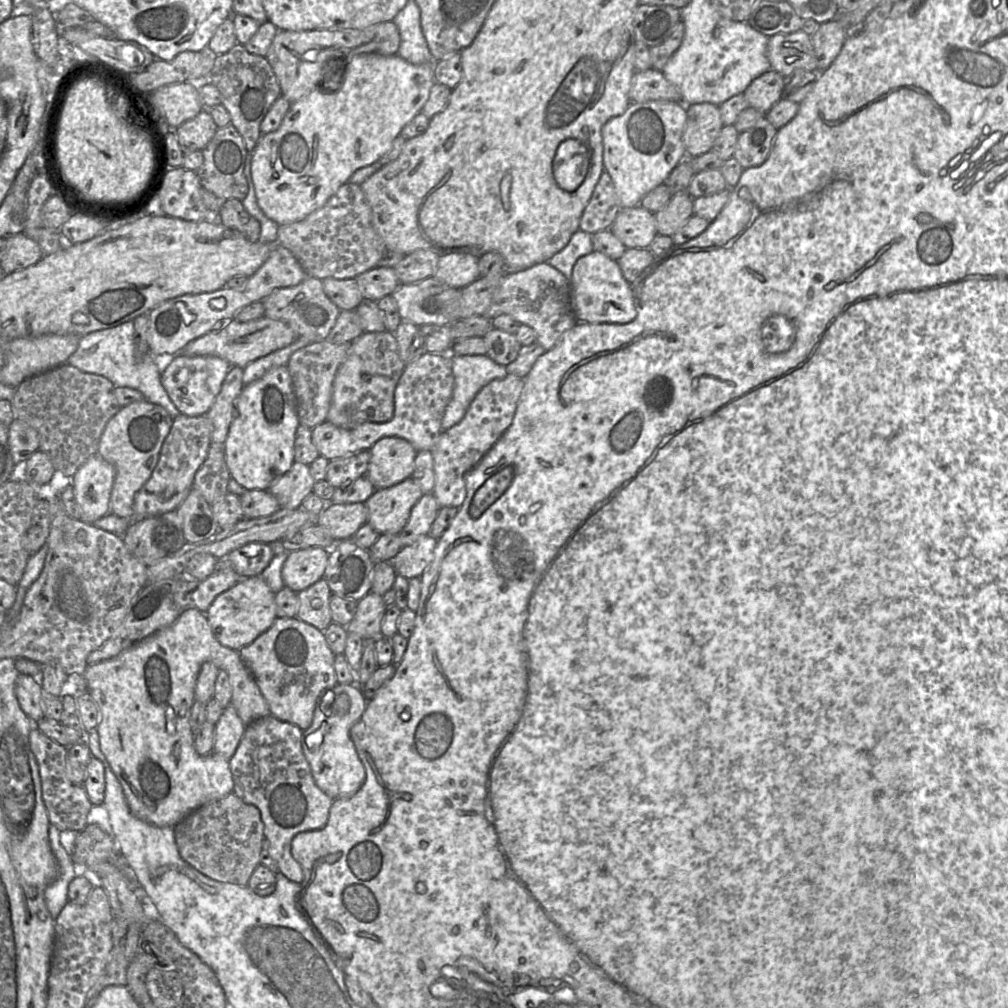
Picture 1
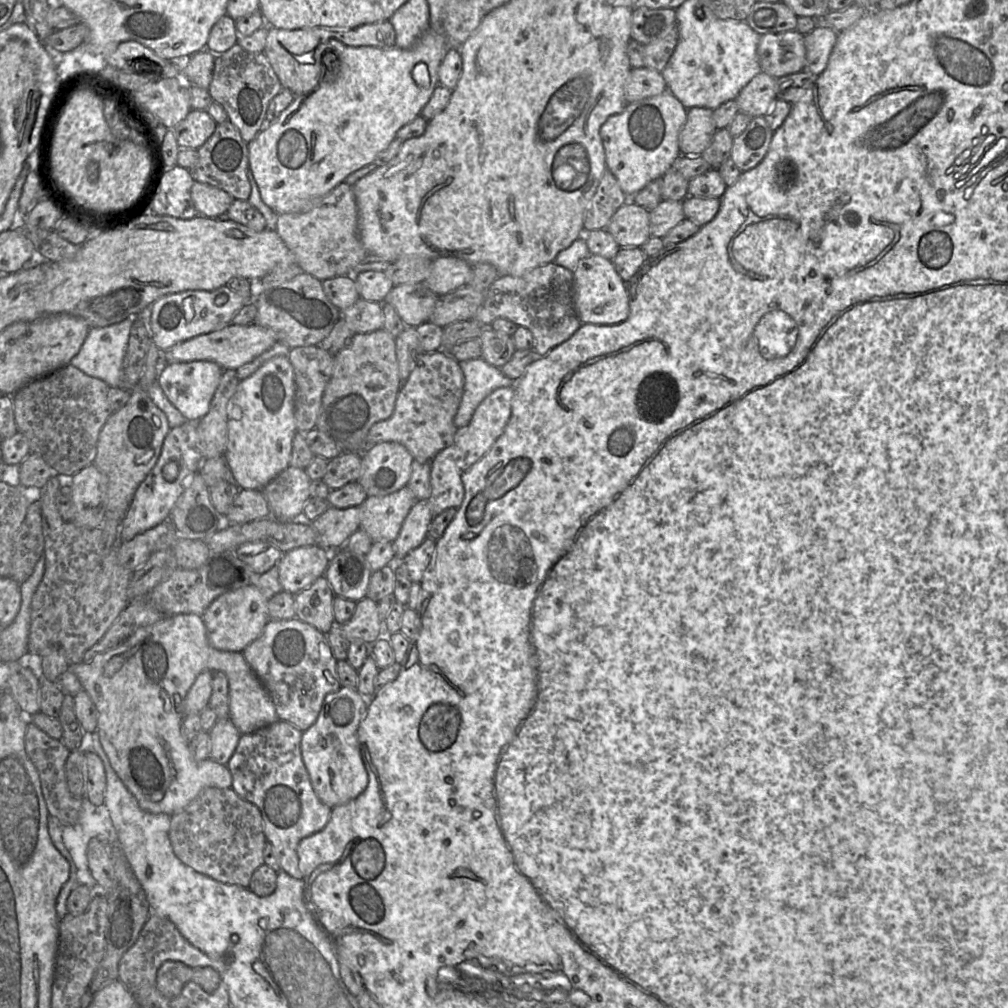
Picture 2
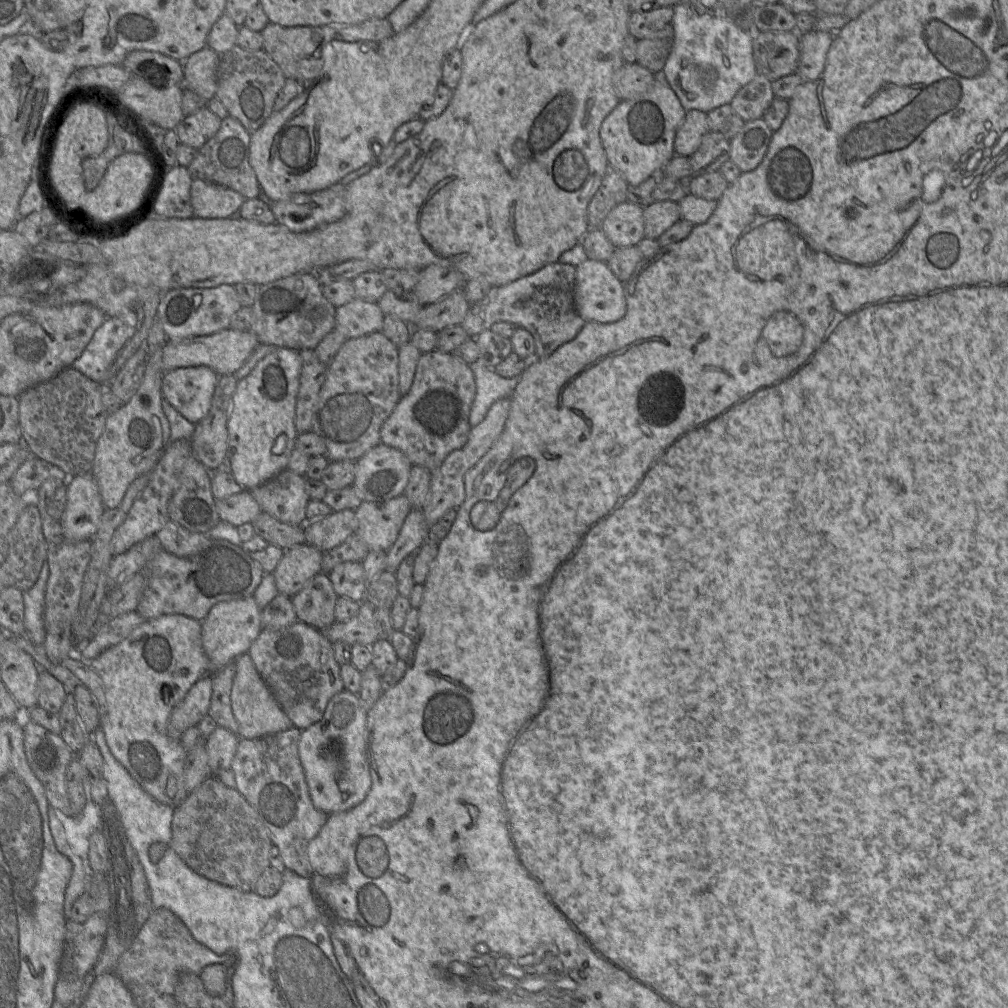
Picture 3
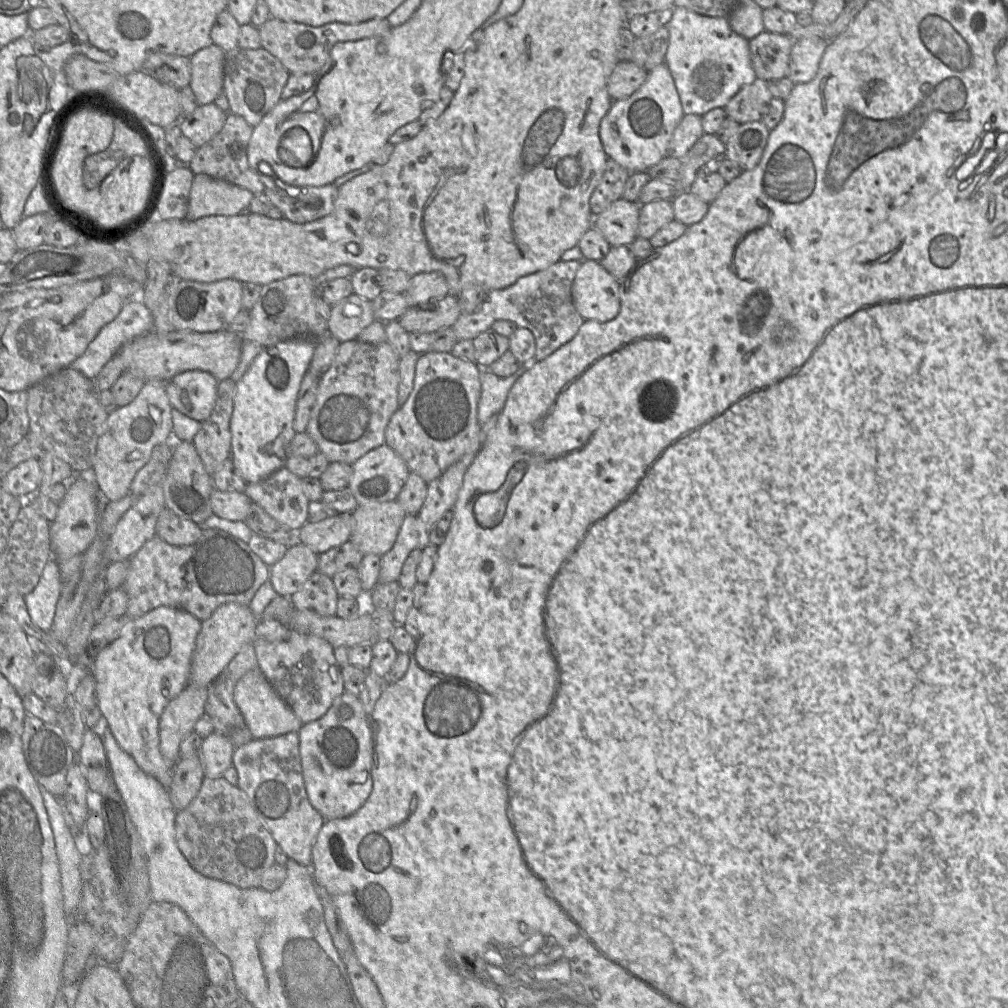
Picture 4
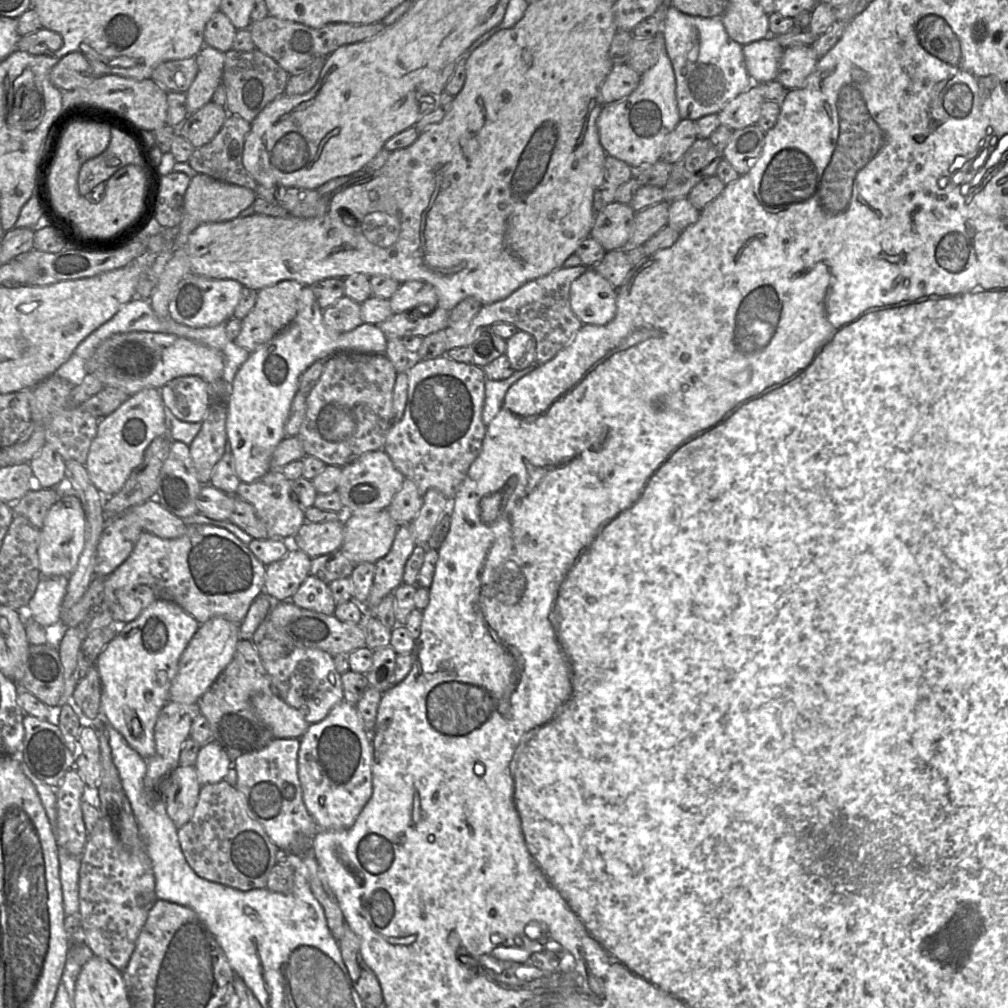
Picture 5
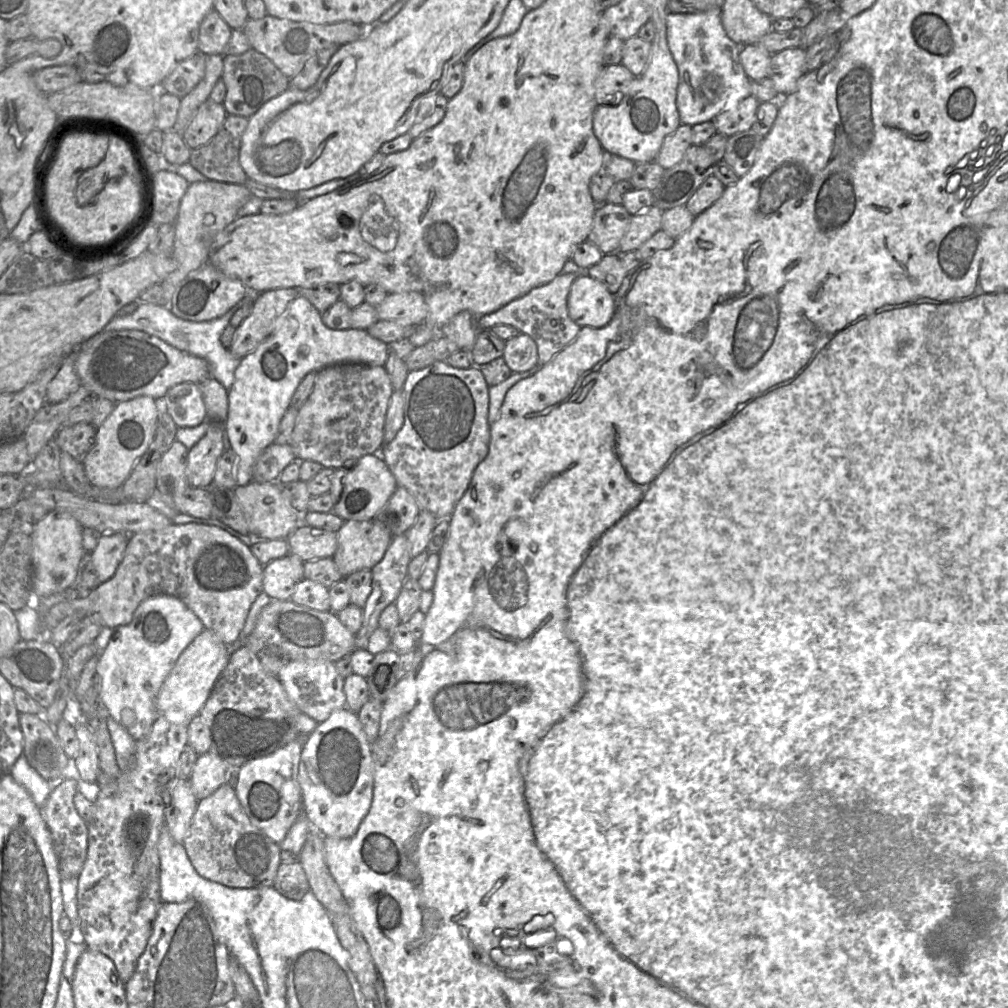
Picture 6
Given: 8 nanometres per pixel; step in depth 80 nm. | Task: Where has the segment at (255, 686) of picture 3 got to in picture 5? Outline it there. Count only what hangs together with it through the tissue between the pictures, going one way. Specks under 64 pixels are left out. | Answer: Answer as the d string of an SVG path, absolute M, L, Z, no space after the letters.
M274 692L257 693L251 702L256 715L270 728L275 738L300 739L310 725L298 710Z

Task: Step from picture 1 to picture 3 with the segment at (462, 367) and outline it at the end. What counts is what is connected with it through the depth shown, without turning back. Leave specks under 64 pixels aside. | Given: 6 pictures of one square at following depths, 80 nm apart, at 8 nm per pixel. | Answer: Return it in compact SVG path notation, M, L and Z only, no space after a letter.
M479 360L470 364L470 368L476 385L475 398L469 414L469 424L473 428L485 418L494 402L511 398L520 376L502 377L494 370L494 367L487 366Z

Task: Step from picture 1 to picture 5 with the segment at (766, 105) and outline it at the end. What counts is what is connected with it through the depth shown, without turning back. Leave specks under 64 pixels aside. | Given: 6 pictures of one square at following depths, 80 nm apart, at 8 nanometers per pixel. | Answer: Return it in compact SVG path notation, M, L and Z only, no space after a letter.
M752 84L717 113L719 121L731 130L754 125L765 101L758 84Z

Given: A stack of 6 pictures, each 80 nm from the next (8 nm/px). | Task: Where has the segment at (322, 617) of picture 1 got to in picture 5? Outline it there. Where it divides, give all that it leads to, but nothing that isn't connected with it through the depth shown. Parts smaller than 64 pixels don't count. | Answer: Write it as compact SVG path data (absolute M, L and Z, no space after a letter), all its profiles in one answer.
M313 575L307 576L292 596L291 602L300 608L325 615L334 614L336 608L329 585Z

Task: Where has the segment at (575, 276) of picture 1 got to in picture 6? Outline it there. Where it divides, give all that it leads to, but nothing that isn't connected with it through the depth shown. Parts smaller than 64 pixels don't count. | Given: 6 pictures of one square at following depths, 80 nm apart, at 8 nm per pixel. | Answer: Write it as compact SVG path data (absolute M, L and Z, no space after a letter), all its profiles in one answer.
M581 272L571 285L567 308L580 327L603 327L613 317L614 296L601 282Z

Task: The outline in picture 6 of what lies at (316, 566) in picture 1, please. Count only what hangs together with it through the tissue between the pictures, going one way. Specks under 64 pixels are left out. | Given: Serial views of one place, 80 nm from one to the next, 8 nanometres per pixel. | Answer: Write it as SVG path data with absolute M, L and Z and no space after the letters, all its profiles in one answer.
M289 553L264 565L263 592L271 600L289 600L297 584L304 579L304 563L297 555Z

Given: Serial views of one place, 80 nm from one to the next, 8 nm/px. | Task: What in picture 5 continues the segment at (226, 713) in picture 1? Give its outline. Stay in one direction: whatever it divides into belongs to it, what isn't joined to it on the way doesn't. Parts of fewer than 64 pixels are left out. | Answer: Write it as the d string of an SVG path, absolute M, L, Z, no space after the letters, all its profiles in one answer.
M213 740L200 748L195 764L202 786L223 780L231 766L231 759L222 747Z

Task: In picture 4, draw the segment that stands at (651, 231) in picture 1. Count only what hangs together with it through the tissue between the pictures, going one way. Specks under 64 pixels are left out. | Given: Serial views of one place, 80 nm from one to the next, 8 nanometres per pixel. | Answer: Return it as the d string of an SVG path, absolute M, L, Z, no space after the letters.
M620 198L593 219L593 227L602 233L611 246L629 246L638 237L640 204Z

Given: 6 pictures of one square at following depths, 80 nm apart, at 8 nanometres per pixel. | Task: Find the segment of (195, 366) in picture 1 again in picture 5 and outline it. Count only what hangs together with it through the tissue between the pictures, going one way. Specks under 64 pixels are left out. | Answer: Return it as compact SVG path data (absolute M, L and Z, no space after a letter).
M198 376L175 378L160 388L160 393L165 409L184 422L201 423L207 416L212 404L211 386Z

